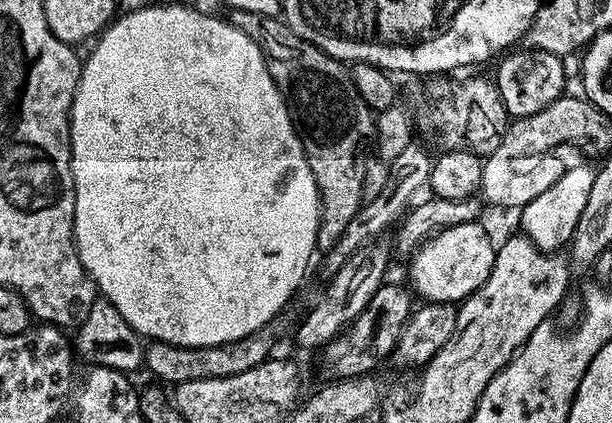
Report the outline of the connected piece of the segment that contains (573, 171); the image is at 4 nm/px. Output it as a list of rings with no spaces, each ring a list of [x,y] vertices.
[[[575,164],[568,172],[556,175],[549,190],[545,190],[545,194],[537,194],[537,198],[533,198],[533,202],[526,204],[518,213],[519,220],[523,223],[522,235],[528,236],[542,252],[555,254],[566,249],[574,238],[595,173],[596,169],[592,166],[590,168],[587,164]]]

